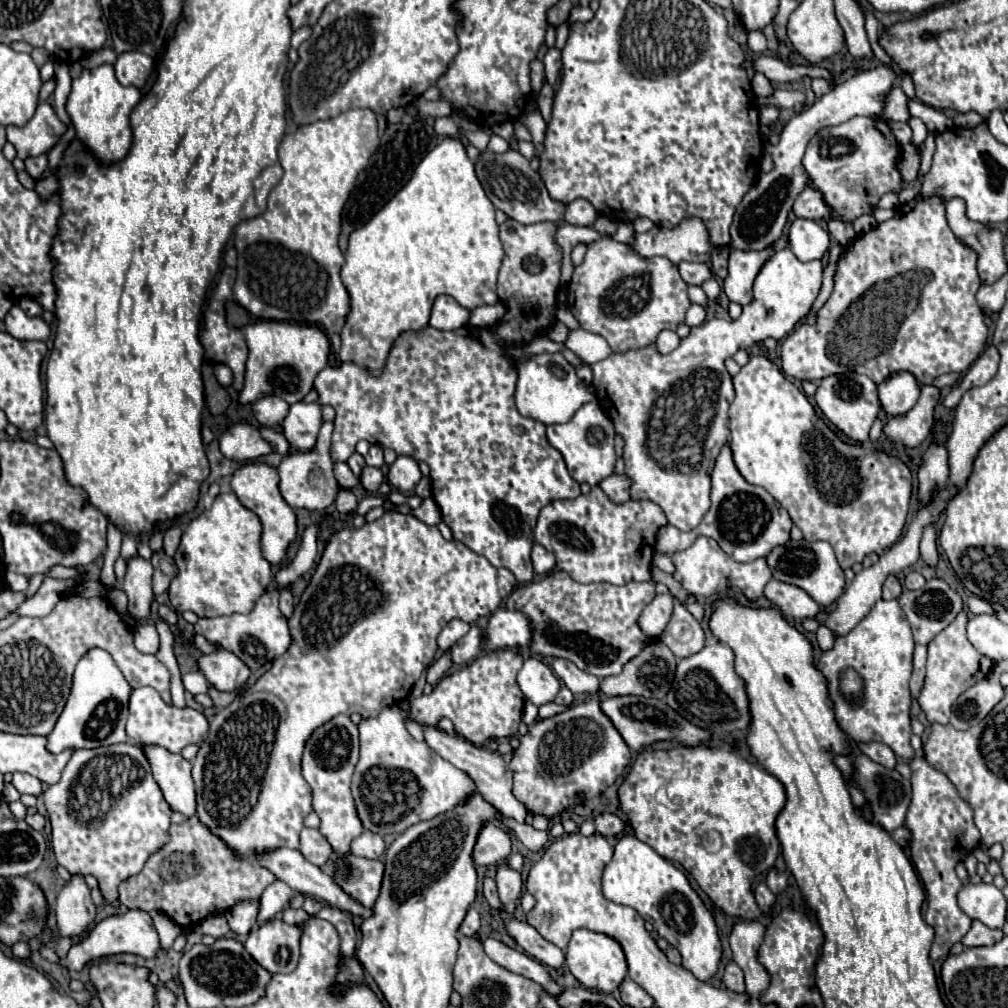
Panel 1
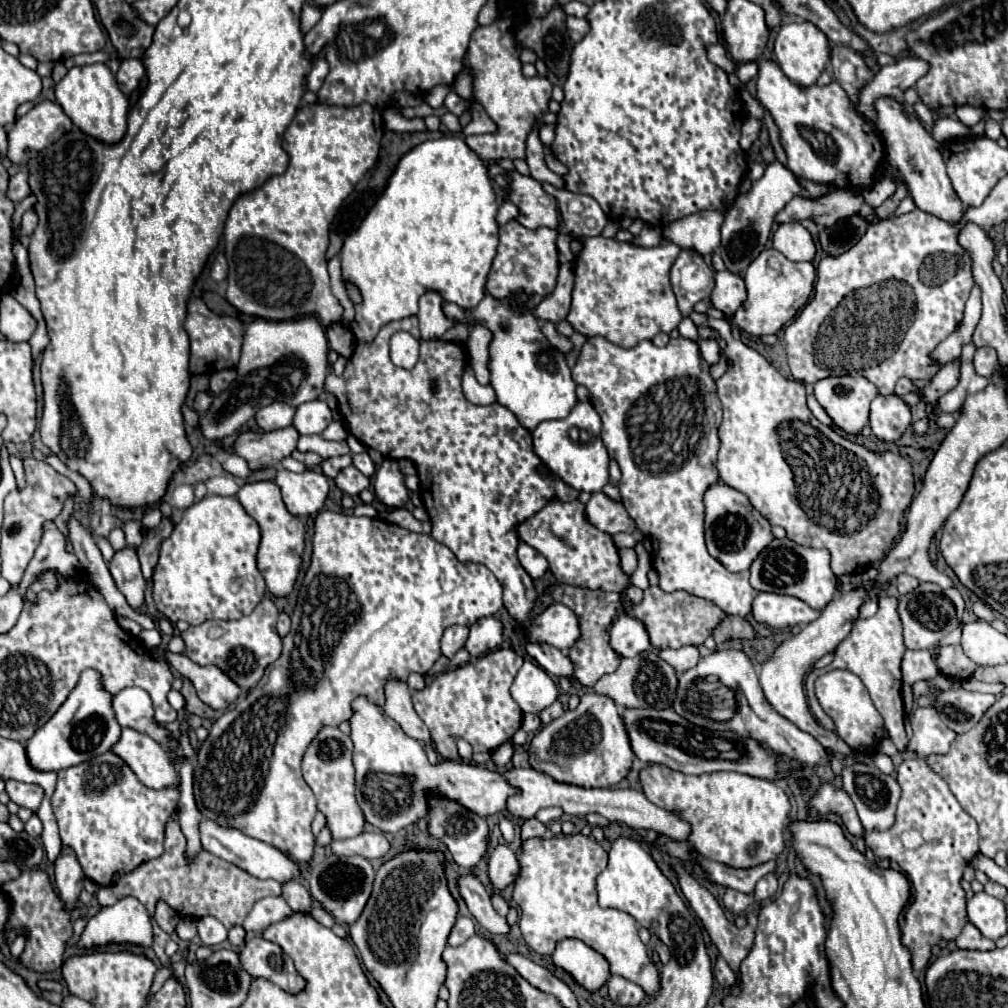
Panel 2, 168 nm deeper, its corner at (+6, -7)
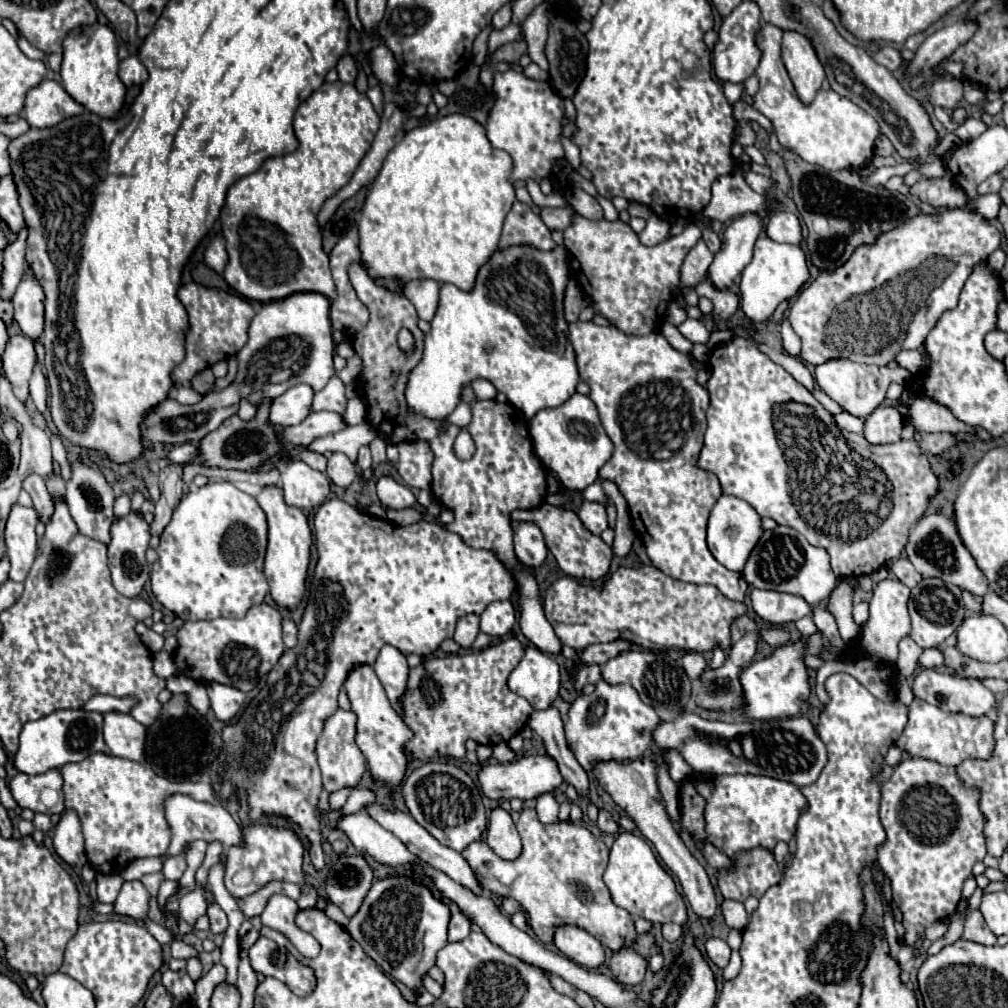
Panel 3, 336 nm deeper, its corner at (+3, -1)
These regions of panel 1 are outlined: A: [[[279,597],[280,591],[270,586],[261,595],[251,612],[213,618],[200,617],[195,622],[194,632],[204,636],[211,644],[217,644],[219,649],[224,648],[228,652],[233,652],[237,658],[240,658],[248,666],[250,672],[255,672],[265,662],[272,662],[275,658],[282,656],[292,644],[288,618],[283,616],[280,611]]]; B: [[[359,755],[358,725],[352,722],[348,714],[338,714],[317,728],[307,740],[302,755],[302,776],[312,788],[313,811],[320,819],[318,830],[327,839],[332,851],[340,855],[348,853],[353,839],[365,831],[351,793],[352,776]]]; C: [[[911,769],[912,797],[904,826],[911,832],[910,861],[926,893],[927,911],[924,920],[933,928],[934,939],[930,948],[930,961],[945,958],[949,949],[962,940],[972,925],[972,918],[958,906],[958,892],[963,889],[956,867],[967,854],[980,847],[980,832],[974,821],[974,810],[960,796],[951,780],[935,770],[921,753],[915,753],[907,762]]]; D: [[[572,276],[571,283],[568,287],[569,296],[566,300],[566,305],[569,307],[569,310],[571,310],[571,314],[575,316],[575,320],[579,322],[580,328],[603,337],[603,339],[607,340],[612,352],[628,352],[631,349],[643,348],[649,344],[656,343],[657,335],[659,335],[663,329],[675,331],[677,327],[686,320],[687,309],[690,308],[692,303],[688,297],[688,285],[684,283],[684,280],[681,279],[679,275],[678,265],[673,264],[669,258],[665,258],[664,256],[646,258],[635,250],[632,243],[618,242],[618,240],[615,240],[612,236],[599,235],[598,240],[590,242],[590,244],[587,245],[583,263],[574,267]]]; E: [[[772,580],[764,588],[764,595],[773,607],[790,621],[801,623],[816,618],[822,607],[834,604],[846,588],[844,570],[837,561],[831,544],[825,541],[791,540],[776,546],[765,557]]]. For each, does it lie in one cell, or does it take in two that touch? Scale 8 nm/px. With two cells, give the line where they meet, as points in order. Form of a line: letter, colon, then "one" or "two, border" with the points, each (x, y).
A: one
B: one
C: one
D: one
E: two, border (772, 579), (778, 579), (800, 587), (820, 608)

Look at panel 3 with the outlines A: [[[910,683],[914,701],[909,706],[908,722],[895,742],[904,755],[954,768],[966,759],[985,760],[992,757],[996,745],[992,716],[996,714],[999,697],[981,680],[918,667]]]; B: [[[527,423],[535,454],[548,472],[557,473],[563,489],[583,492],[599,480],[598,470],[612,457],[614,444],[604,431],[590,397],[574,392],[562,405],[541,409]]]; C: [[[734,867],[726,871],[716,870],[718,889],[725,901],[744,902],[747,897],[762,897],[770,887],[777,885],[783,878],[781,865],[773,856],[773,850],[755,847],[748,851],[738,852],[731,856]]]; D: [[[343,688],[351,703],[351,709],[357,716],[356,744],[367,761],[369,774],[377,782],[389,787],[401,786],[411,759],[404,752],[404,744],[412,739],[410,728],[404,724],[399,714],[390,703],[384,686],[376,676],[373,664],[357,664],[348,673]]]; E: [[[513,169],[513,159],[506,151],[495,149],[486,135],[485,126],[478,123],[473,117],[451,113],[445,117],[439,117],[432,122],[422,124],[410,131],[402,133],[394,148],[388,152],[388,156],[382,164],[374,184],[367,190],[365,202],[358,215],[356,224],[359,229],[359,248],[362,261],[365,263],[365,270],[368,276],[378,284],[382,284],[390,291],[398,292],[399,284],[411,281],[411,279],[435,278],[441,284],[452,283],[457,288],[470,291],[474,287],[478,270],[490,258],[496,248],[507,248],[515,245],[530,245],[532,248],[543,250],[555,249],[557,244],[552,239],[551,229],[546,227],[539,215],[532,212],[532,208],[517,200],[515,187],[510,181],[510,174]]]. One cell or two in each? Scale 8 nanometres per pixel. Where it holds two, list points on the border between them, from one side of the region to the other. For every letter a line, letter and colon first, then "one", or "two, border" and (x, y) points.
A: two, border (914, 698), (925, 700), (949, 712), (965, 713), (974, 716), (991, 716)
B: one
C: one
D: one
E: two, border (517, 201), (504, 216), (498, 242), (499, 247)

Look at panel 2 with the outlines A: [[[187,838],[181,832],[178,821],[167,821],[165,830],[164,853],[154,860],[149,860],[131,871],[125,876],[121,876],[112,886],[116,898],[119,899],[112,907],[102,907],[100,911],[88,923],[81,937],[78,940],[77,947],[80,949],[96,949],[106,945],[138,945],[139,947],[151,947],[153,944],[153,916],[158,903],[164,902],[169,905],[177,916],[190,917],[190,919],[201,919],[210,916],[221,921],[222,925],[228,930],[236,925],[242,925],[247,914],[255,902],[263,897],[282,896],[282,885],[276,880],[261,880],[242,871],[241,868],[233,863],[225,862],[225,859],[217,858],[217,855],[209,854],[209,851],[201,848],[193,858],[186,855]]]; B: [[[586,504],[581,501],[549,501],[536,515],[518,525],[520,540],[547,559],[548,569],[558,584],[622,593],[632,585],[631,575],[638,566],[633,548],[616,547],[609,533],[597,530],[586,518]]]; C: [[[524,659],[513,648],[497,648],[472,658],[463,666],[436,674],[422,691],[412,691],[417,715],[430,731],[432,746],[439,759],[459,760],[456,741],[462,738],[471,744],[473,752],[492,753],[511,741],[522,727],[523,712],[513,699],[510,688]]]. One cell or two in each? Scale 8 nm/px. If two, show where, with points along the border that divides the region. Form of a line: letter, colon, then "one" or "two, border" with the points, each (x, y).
A: two, border (119, 900), (127, 895), (132, 895), (152, 917)
B: two, border (618, 549), (620, 566), (630, 575)
C: one

